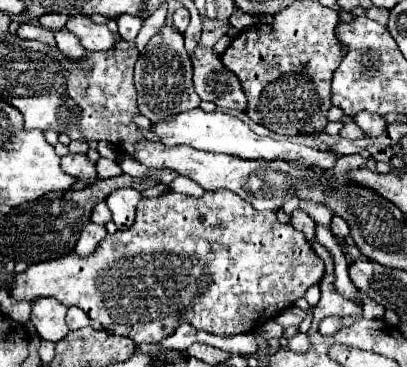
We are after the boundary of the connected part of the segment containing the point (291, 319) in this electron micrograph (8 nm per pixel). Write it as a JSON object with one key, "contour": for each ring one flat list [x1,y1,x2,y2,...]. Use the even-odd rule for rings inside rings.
{"contour":[[291,306,291,308,287,308,283,314,279,314,279,316,275,316,273,320,277,322,277,324,281,324,283,328,287,328,287,326,299,326,303,320,305,320,305,316,307,316,309,312,307,310,301,310,301,308,297,308,297,306]]}

